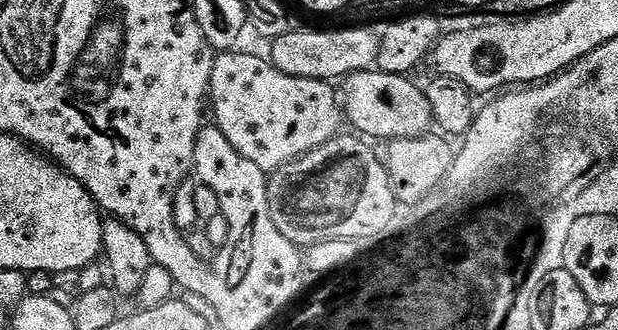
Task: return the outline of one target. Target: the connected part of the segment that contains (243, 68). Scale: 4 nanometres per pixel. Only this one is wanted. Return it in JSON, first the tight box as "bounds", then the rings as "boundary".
{"bounds":[208,50,343,173],"boundary":[[[241,50],[222,51],[214,58],[208,98],[211,100],[211,115],[213,111],[217,118],[214,119],[215,126],[239,153],[243,153],[243,157],[247,157],[247,161],[255,161],[255,165],[259,165],[266,173],[272,173],[339,134],[343,124],[343,108],[332,82],[291,77],[275,69],[268,58],[261,56],[260,59]]]}

